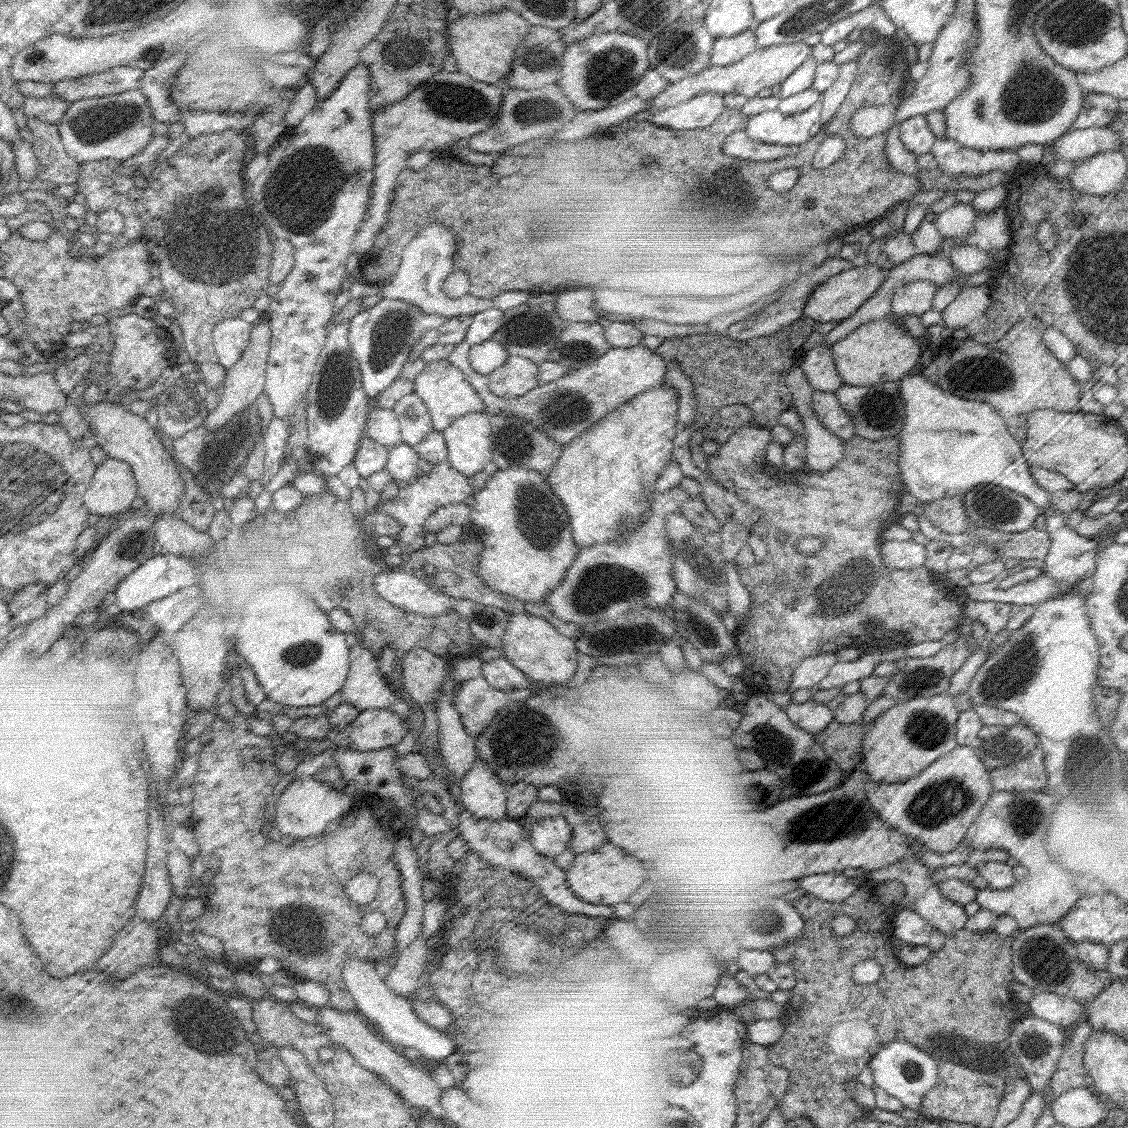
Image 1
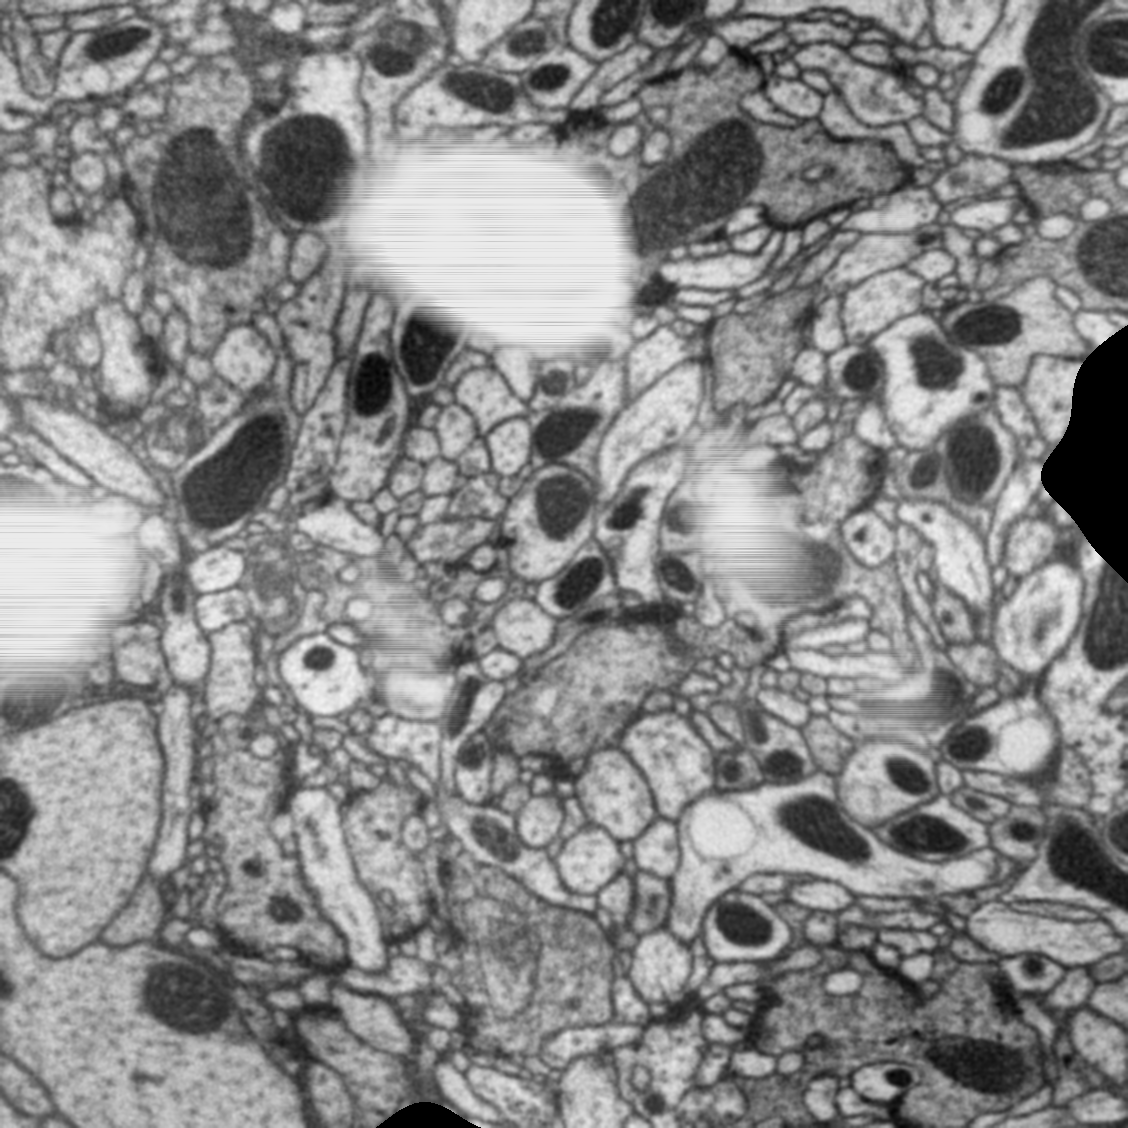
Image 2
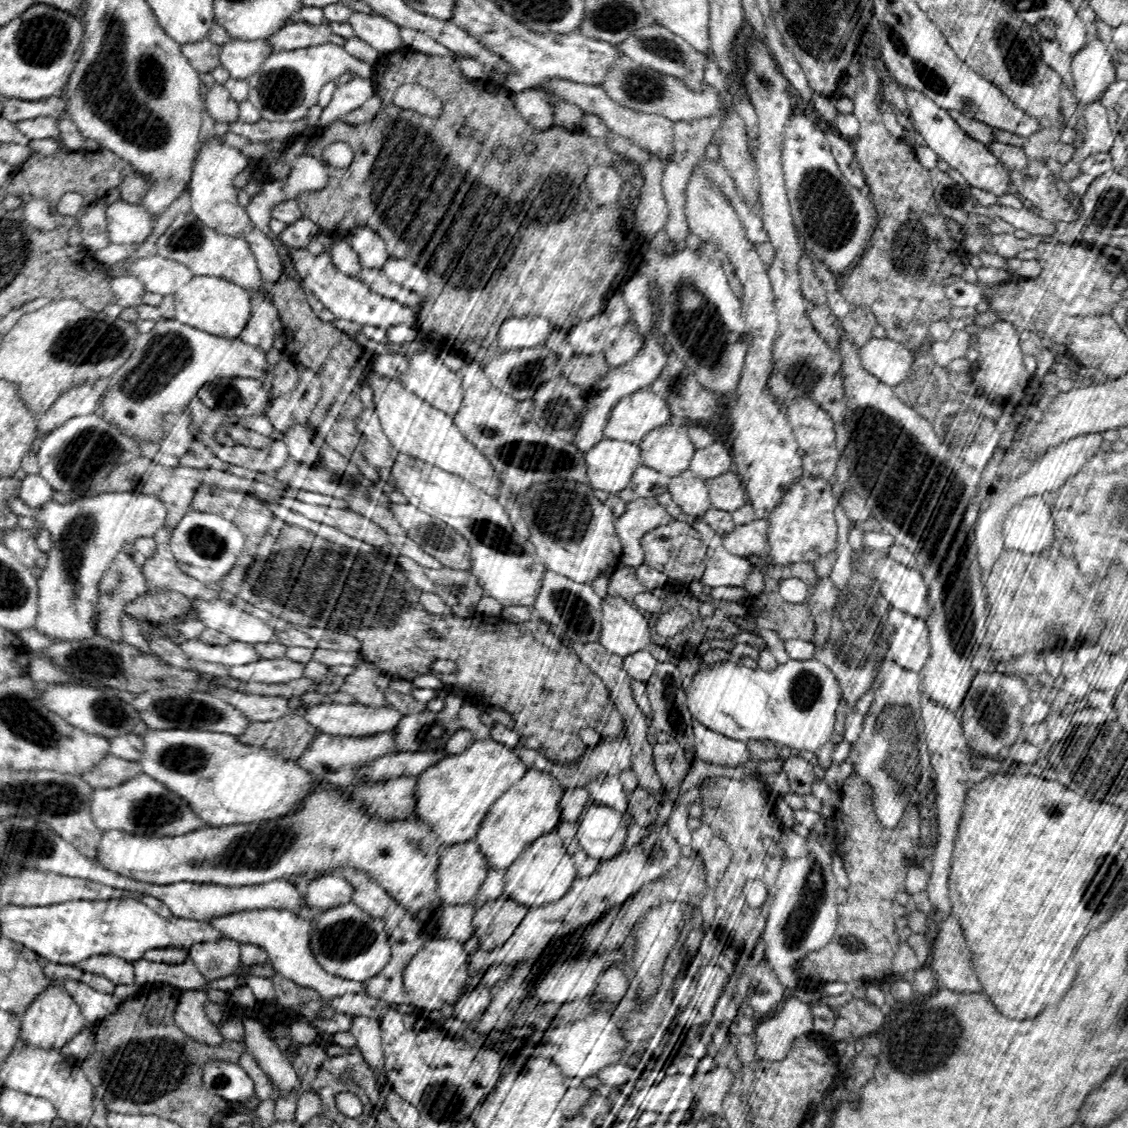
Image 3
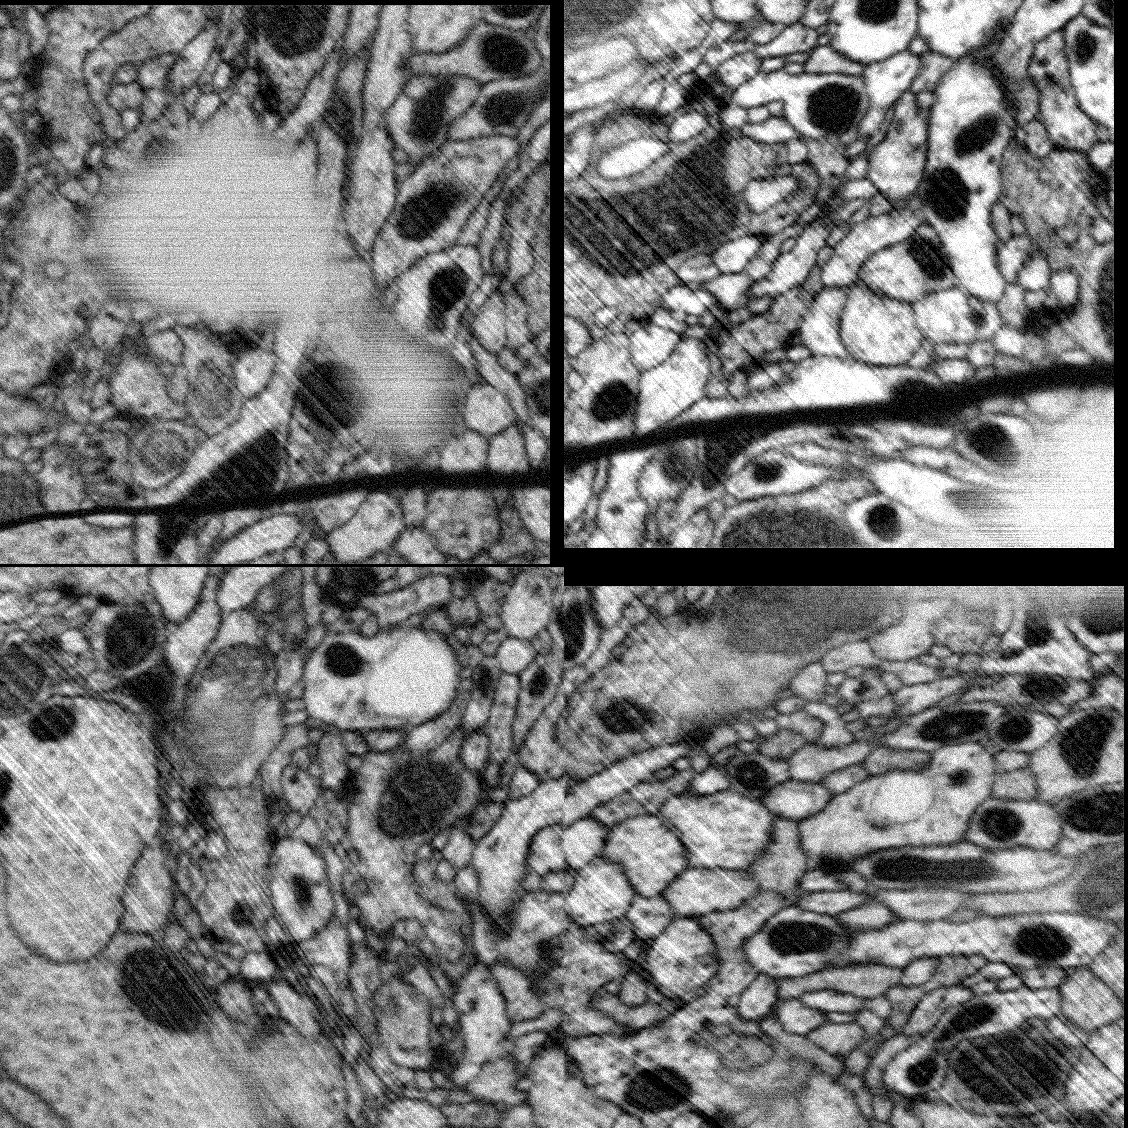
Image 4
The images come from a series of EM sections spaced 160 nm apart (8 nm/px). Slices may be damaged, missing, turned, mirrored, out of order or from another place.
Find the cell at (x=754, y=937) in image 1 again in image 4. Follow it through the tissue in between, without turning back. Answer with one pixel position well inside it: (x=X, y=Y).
(x=792, y=944)

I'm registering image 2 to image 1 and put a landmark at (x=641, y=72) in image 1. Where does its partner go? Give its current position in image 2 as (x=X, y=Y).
(x=638, y=27)

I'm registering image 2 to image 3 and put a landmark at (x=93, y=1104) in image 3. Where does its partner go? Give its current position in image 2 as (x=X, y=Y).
(x=1053, y=1103)

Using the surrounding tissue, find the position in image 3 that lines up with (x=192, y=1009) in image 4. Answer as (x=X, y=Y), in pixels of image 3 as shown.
(x=901, y=1044)

